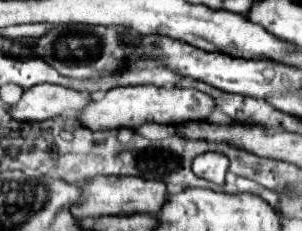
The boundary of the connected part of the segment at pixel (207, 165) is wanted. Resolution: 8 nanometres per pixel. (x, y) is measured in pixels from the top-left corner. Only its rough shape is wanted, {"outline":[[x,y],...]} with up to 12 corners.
{"outline":[[207,152],[193,160],[193,172],[213,184],[225,184],[229,160]]}

